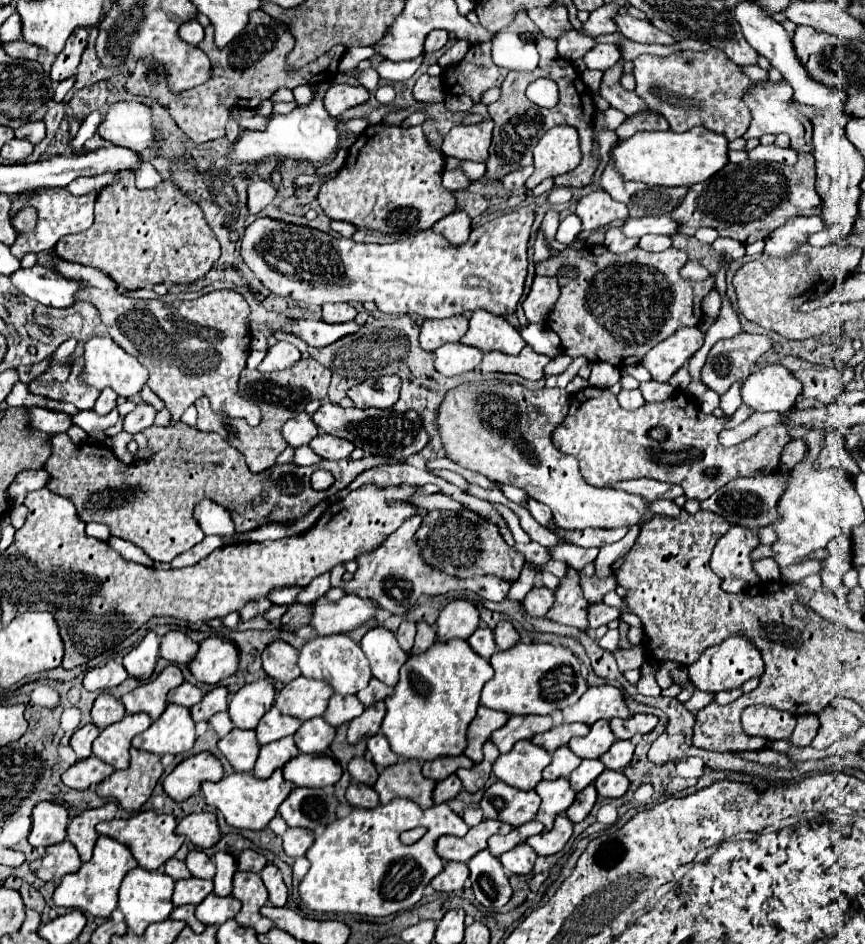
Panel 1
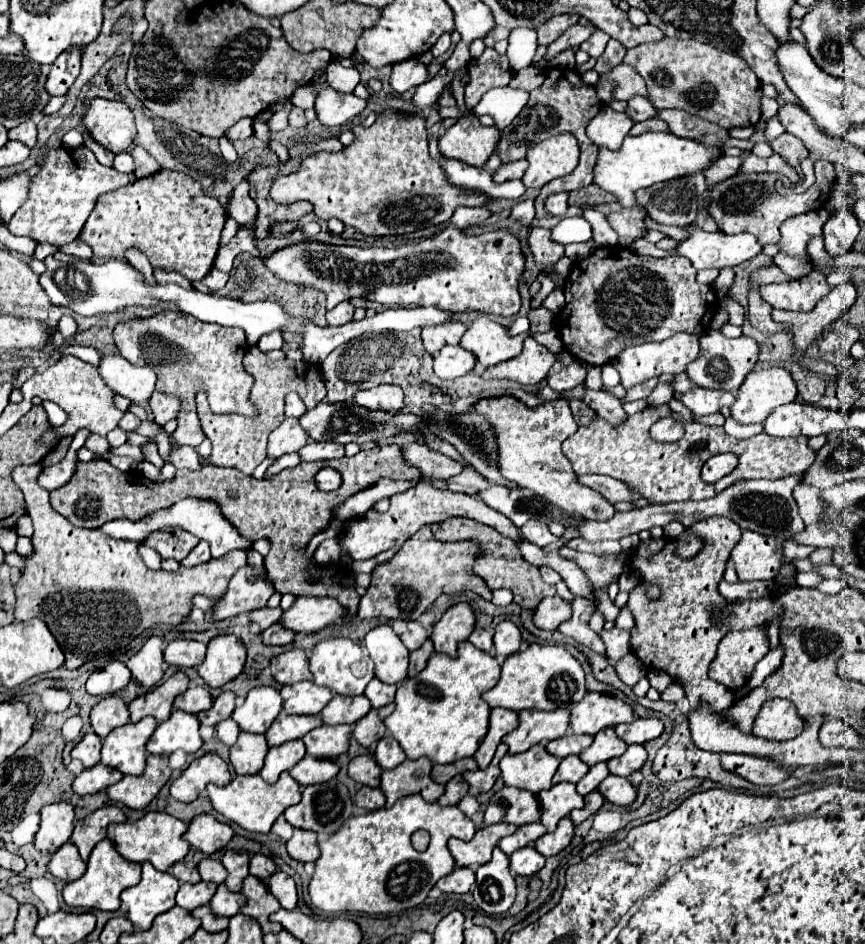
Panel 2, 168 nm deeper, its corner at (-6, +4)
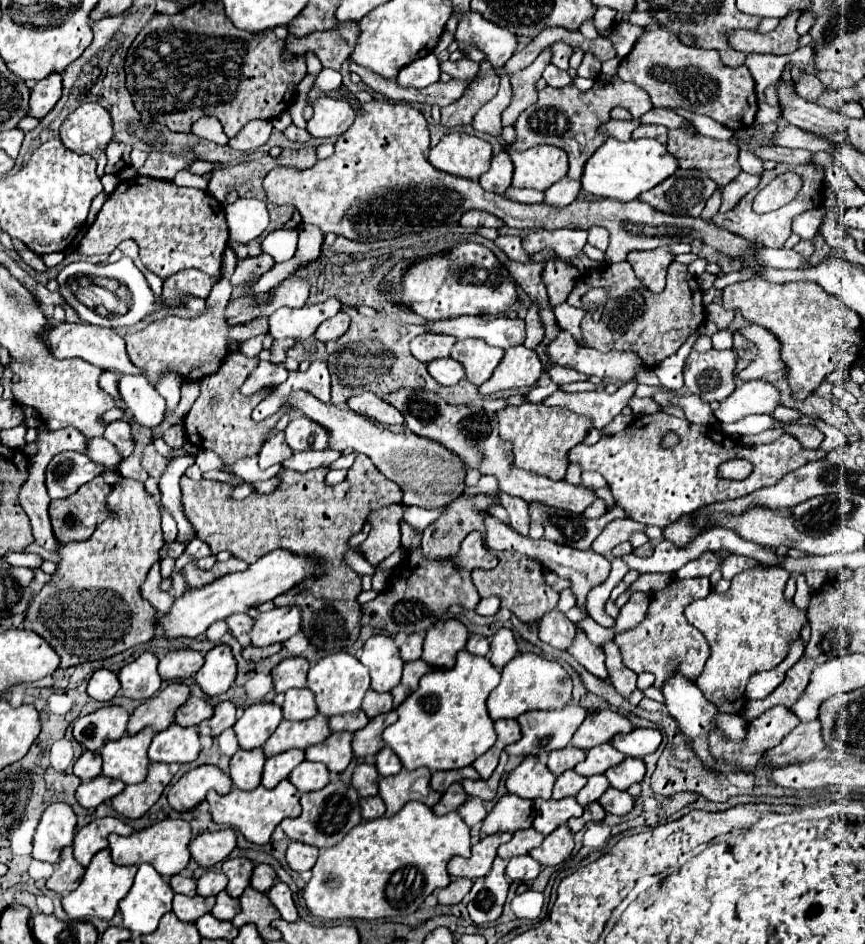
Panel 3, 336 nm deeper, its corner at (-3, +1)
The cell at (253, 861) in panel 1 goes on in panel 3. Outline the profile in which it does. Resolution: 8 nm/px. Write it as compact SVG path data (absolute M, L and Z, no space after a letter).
M265 863L255 865L251 887L257 891L269 891L273 885L275 885L275 871L271 869L271 865L265 865Z

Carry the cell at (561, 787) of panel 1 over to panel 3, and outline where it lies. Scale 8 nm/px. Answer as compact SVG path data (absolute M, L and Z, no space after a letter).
M565 797L561 801L535 799L533 803L535 803L535 813L537 813L533 827L543 835L549 835L559 825L567 823L567 819L583 815L583 807L575 801L575 797Z

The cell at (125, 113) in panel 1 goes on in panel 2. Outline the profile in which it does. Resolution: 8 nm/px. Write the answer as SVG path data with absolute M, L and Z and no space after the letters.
M94 98L80 120L82 128L112 154L124 152L136 136L132 110L124 102Z

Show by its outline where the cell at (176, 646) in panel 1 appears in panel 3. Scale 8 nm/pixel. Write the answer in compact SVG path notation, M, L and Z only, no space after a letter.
M193 649L169 651L159 659L159 675L161 679L185 679L195 675L203 665L203 655Z

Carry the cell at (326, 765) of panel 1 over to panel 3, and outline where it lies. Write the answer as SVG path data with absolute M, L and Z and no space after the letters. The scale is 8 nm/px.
M303 761L297 765L297 769L289 775L289 781L301 791L317 791L329 783L329 769L327 765L313 763L313 761Z

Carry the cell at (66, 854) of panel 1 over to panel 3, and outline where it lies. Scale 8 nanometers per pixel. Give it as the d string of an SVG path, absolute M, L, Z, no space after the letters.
M65 847L61 851L61 861L55 865L55 873L47 879L47 887L61 895L67 895L81 883L83 871L83 865L79 865L73 857L73 849Z

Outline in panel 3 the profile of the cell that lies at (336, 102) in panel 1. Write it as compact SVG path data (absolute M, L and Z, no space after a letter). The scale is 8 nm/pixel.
M319 97L313 99L313 117L307 121L307 131L313 137L337 137L355 121L355 111L347 101Z

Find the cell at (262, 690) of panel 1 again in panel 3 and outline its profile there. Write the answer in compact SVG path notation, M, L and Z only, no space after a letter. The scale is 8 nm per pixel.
M255 703L243 711L241 719L237 719L237 723L233 725L233 731L243 749L255 749L255 747L263 747L263 743L277 729L281 719L283 715L279 705Z

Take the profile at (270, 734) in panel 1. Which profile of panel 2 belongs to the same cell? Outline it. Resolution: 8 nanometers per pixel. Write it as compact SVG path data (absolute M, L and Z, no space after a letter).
M280 714L276 718L276 722L272 722L268 734L266 734L266 740L268 740L268 746L280 746L284 742L290 742L290 740L300 740L304 738L308 732L312 732L314 728L322 726L322 718L320 716L288 716L288 714Z

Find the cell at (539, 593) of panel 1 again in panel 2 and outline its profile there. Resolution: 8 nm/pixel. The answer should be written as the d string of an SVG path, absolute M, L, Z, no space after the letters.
M560 596L544 598L544 602L540 602L540 606L534 610L534 624L550 632L558 630L558 626L570 618L572 618L572 608Z

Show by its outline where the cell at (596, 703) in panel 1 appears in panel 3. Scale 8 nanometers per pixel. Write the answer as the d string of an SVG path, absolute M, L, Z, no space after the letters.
M611 709L589 711L585 721L575 731L571 745L587 751L587 749L593 749L595 745L611 741L613 735L617 733L631 733L631 729L633 729L631 721L617 711L611 711Z

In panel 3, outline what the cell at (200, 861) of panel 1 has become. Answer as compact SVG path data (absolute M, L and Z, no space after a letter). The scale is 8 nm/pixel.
M207 869L199 879L197 879L197 893L201 897L209 897L209 895L217 895L219 891L223 891L227 885L227 877L219 871Z

